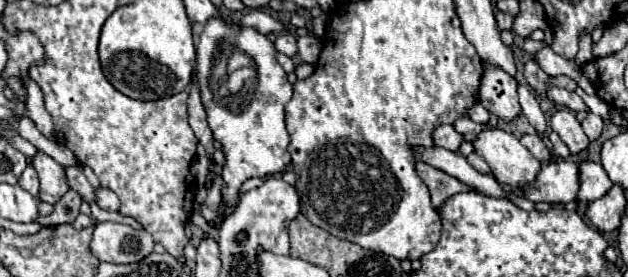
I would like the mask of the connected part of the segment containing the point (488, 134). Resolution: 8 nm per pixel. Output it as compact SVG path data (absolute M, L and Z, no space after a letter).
M487 129L473 145L499 181L513 189L533 187L535 177L541 171L541 163L509 133L501 129Z

